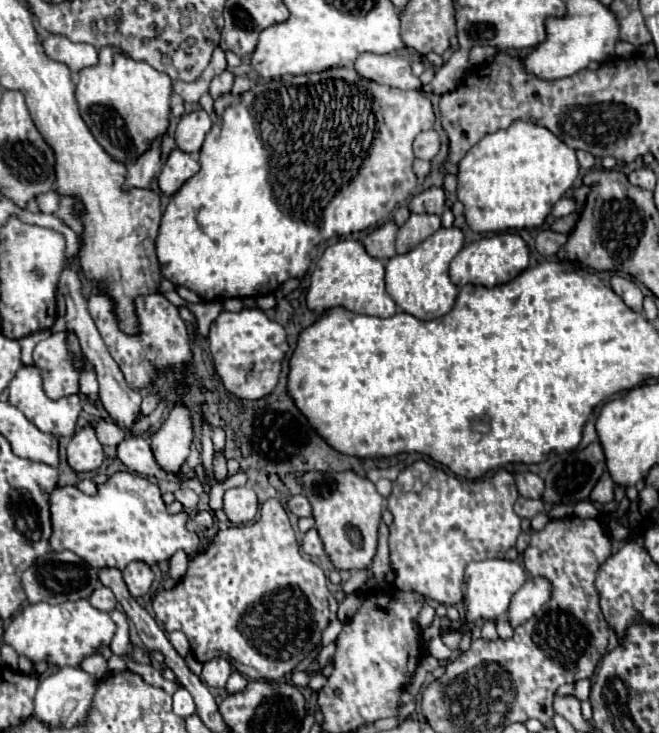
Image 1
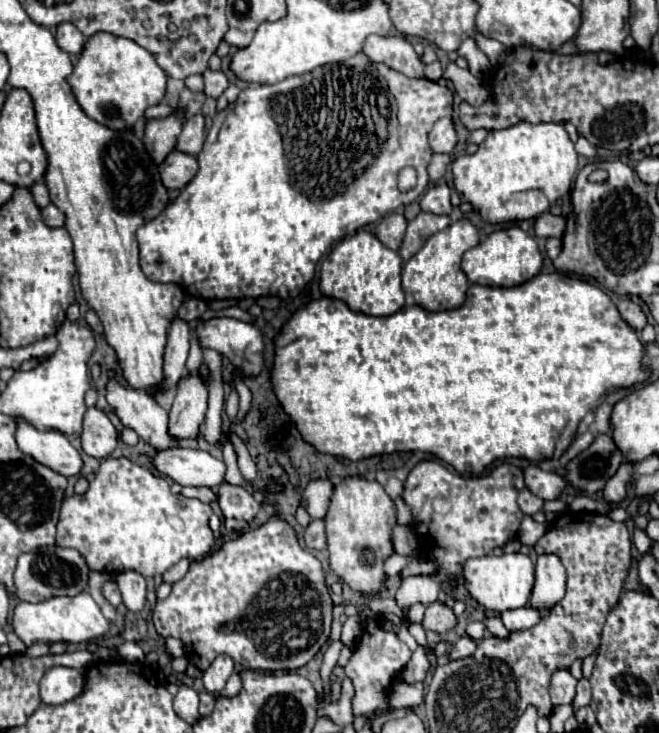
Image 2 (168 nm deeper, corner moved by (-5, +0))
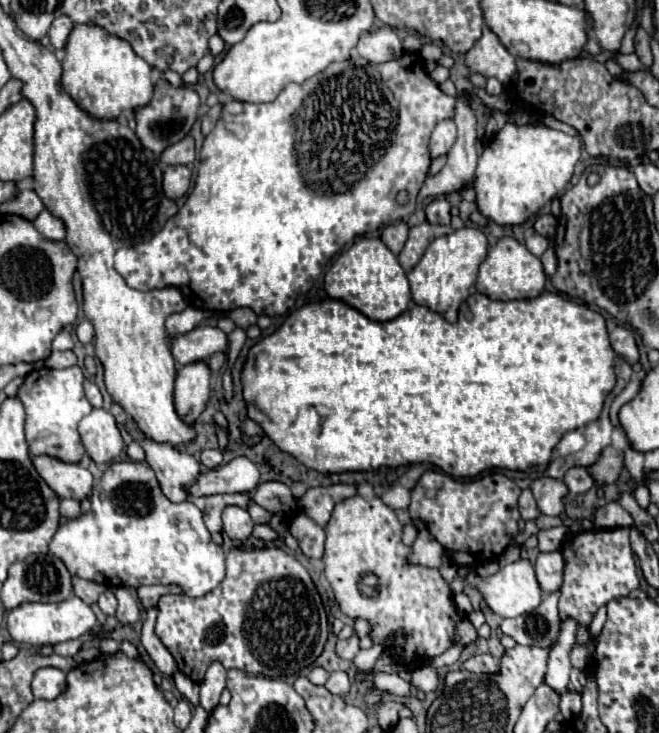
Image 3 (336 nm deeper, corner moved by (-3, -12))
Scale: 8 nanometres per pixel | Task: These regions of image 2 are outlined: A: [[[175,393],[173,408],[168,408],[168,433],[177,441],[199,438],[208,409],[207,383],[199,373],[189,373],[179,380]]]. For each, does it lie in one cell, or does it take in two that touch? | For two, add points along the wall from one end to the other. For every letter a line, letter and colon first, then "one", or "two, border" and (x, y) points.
A: one

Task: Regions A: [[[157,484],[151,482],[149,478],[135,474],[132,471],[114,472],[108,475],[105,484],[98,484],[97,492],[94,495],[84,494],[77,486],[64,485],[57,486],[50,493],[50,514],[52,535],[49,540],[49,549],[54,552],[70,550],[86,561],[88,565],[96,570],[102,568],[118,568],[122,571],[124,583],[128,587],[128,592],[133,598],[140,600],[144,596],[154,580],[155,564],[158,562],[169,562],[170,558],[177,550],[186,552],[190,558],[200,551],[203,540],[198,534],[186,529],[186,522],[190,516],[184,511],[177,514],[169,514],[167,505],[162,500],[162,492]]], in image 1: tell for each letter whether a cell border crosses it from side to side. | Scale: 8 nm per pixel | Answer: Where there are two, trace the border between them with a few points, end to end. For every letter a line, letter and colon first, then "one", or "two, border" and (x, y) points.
A: two, border (153, 568), (142, 561), (134, 560), (130, 561), (120, 570)

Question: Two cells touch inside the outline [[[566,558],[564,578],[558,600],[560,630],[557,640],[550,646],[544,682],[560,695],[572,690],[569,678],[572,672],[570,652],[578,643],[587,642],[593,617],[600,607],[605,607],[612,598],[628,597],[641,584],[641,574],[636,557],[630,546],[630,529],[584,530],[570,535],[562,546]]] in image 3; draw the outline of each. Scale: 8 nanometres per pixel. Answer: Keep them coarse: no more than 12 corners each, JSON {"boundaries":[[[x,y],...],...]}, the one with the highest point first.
{"boundaries":[[[630,529],[584,530],[562,546],[559,617],[580,624],[641,584]],[[561,618],[549,649],[544,682],[560,695],[572,690],[570,652],[579,622]]]}

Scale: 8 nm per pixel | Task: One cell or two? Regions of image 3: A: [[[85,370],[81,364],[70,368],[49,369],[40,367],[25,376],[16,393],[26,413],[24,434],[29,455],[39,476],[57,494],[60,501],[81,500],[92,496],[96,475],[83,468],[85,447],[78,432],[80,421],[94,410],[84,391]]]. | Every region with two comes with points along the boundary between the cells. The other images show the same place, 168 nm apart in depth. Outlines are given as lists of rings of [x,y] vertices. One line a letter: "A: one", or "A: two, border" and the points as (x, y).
A: two, border (32, 457), (34, 455), (46, 454), (68, 463), (80, 463)

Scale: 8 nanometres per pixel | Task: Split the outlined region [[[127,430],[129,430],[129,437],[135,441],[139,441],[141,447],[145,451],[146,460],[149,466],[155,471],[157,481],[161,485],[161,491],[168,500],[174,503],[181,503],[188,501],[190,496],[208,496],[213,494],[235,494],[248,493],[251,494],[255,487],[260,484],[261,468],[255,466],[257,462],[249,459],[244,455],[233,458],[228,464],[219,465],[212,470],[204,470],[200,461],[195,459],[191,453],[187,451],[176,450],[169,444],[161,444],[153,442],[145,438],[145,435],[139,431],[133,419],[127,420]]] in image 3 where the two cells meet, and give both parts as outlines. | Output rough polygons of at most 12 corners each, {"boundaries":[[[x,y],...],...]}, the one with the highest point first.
{"boundaries":[[[133,419],[129,437],[141,444],[165,497],[188,501],[204,470],[187,451],[145,438]],[[244,455],[203,470],[190,496],[251,494],[261,468]]]}

